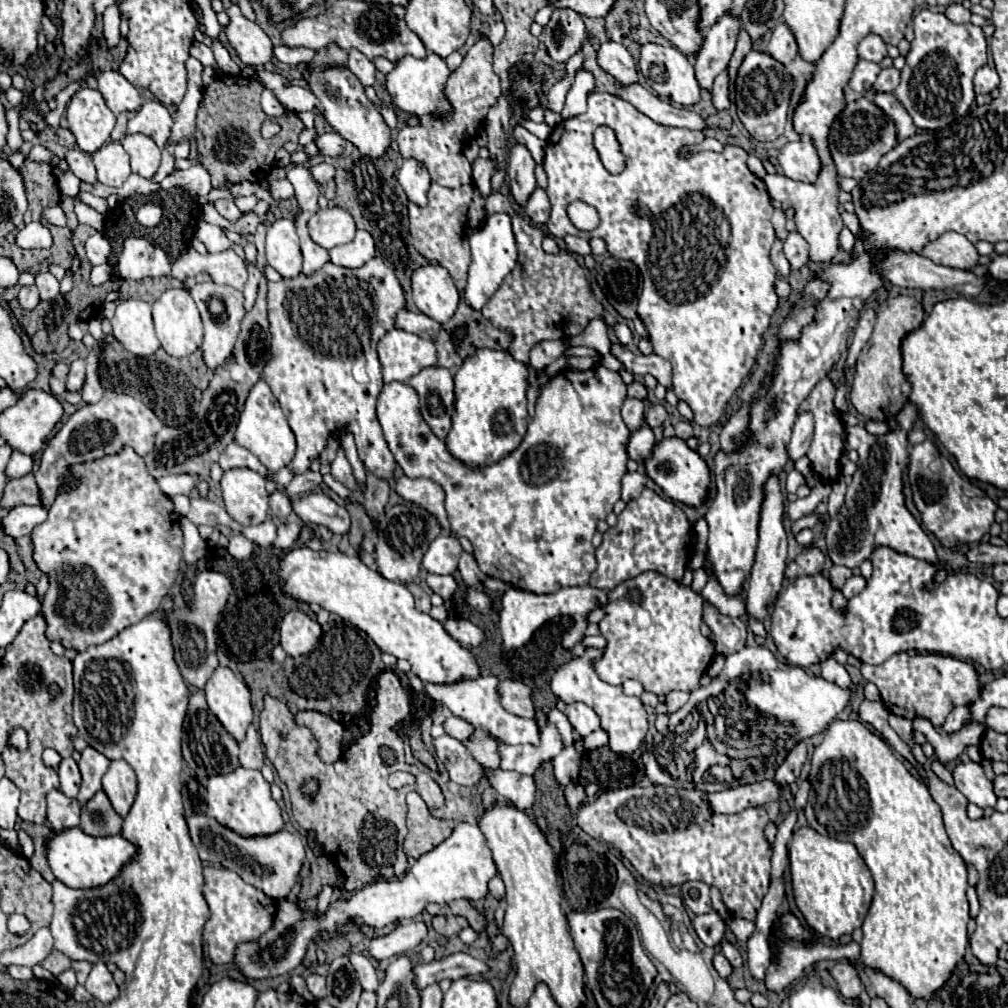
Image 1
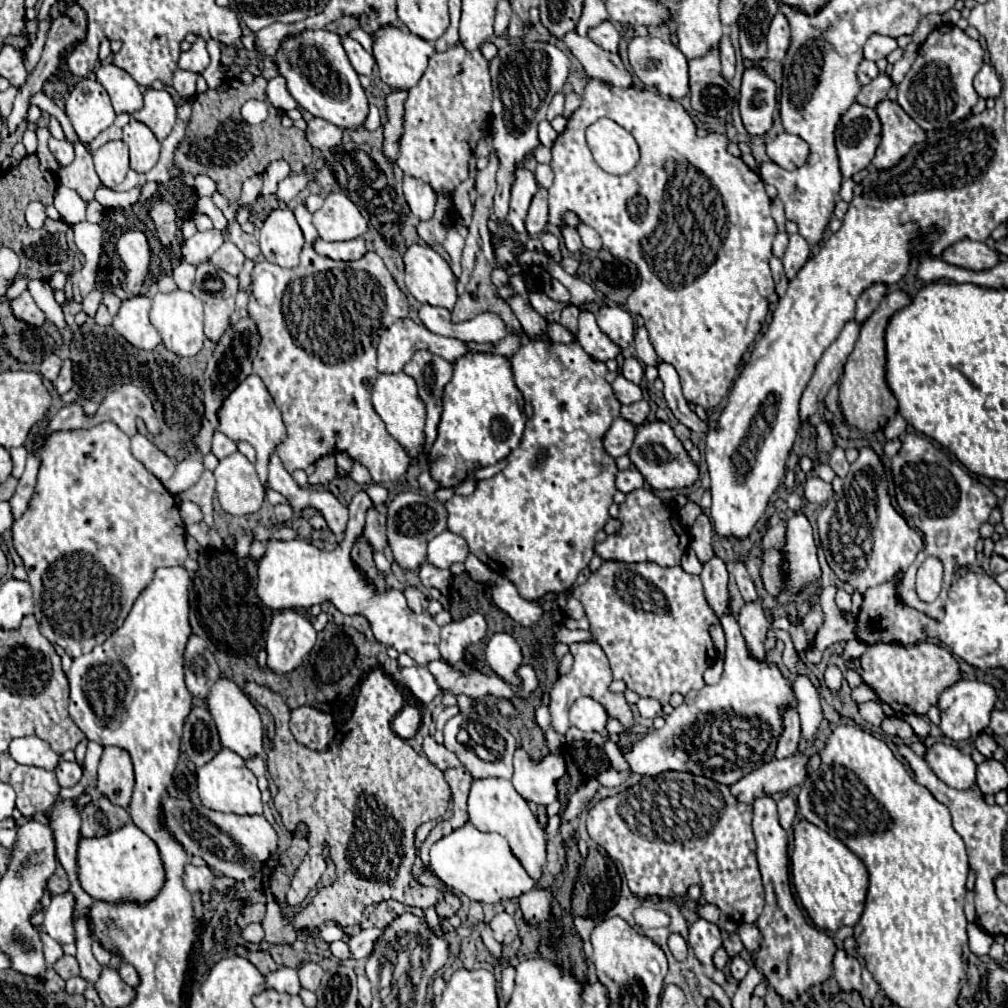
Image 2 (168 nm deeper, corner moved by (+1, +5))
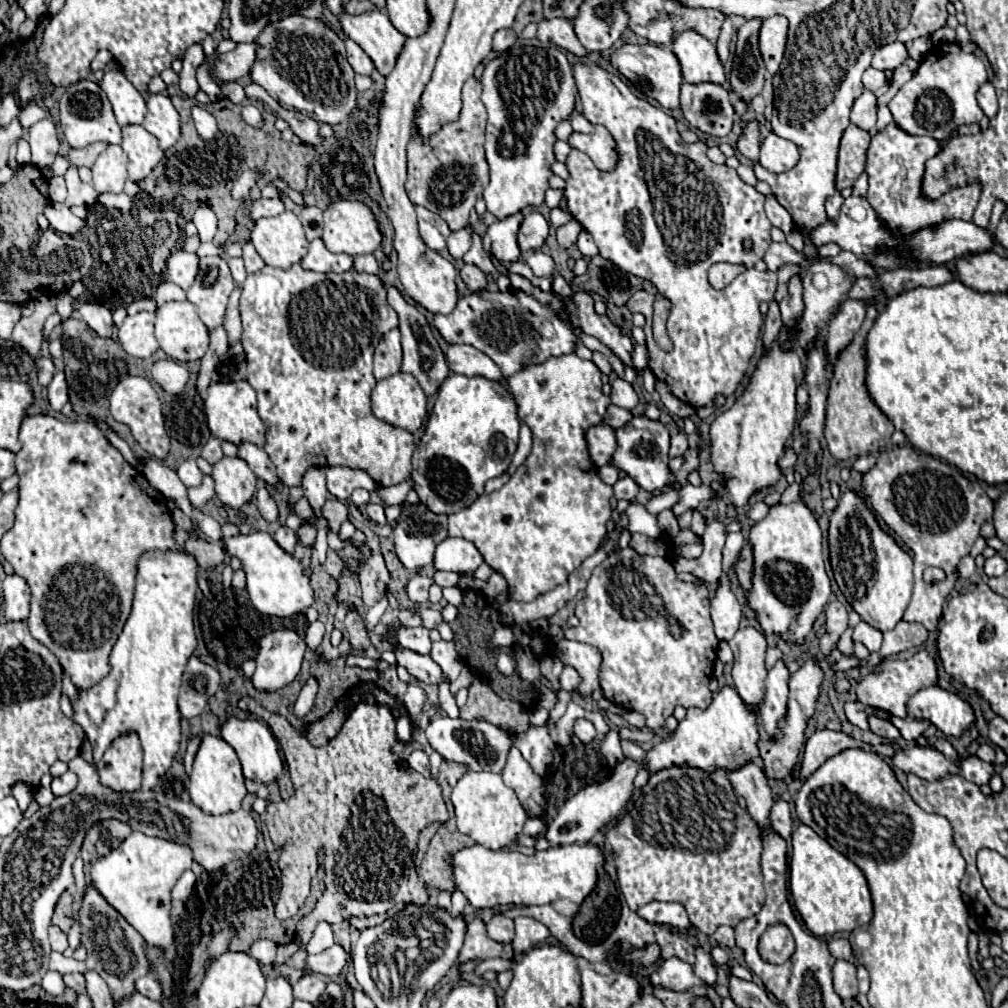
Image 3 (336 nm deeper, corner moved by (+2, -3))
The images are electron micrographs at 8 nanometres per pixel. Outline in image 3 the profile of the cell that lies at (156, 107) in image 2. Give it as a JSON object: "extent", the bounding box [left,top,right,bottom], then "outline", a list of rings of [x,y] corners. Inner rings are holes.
{"extent":[141,95,179,151],"outline":[[[151,95],[147,101],[147,115],[141,123],[151,135],[157,137],[159,147],[165,151],[179,139],[179,113],[167,95]]]}

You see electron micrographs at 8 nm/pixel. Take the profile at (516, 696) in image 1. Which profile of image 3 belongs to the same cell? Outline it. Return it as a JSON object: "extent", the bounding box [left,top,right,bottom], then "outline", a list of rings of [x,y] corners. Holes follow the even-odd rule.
{"extent":[395,649,451,685],"outline":[[[395,649],[399,665],[403,665],[415,679],[419,679],[425,685],[439,685],[439,683],[451,683],[447,677],[443,677],[443,671],[429,655],[417,655],[407,649]]]}

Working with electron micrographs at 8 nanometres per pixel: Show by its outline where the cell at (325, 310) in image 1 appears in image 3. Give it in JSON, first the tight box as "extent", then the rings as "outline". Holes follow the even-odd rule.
{"extent":[241,263,415,487],"outline":[[[299,263],[293,265],[287,271],[275,269],[275,267],[263,267],[257,273],[251,273],[245,283],[243,283],[243,293],[241,293],[241,319],[243,319],[243,335],[241,335],[241,343],[247,355],[247,381],[251,383],[251,387],[257,391],[257,411],[261,415],[261,419],[267,423],[269,431],[267,431],[267,439],[265,439],[265,451],[271,457],[271,461],[277,467],[277,475],[283,481],[283,485],[287,487],[297,487],[301,485],[301,477],[309,467],[329,467],[329,465],[341,465],[341,467],[349,467],[349,469],[361,469],[365,471],[377,485],[381,487],[391,487],[401,483],[403,479],[407,479],[411,475],[411,457],[415,451],[415,439],[411,433],[407,433],[405,429],[395,429],[383,421],[379,421],[373,413],[371,413],[371,391],[375,387],[375,377],[373,377],[373,351],[375,345],[379,343],[381,335],[387,333],[389,329],[399,325],[397,313],[395,309],[391,309],[391,305],[387,305],[387,289],[381,281],[379,275],[369,275],[369,273],[359,273],[355,269],[345,271],[345,273],[315,273],[309,269],[303,269]]]}

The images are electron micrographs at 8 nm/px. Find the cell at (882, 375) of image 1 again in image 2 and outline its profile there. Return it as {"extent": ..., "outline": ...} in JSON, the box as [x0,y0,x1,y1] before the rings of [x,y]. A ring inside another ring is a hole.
{"extent":[838,291,910,433],"outline":[[[894,291],[888,293],[882,303],[878,305],[878,309],[862,323],[860,329],[860,337],[856,341],[854,351],[850,353],[846,365],[844,365],[844,375],[840,379],[838,385],[838,403],[844,411],[844,421],[850,427],[856,427],[864,433],[876,433],[880,429],[884,429],[884,425],[896,415],[898,411],[898,401],[892,395],[892,391],[886,385],[886,357],[884,357],[884,325],[888,323],[888,317],[908,305],[910,295],[902,293],[902,291]]]}

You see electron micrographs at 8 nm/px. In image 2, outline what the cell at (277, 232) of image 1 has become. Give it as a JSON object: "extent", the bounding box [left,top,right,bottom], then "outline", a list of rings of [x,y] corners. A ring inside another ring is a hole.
{"extent":[260,209,304,267],"outline":[[[274,209],[260,229],[262,255],[280,267],[296,267],[304,247],[304,235],[290,209]]]}

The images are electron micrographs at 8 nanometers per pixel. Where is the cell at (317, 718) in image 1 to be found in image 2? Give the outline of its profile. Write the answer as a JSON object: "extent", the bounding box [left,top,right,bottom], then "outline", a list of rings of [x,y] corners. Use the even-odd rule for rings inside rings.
{"extent":[290,705,337,751],"outline":[[[302,705],[292,711],[290,729],[296,741],[316,751],[326,749],[332,743],[334,733],[337,731],[331,714],[316,711],[308,705]]]}

